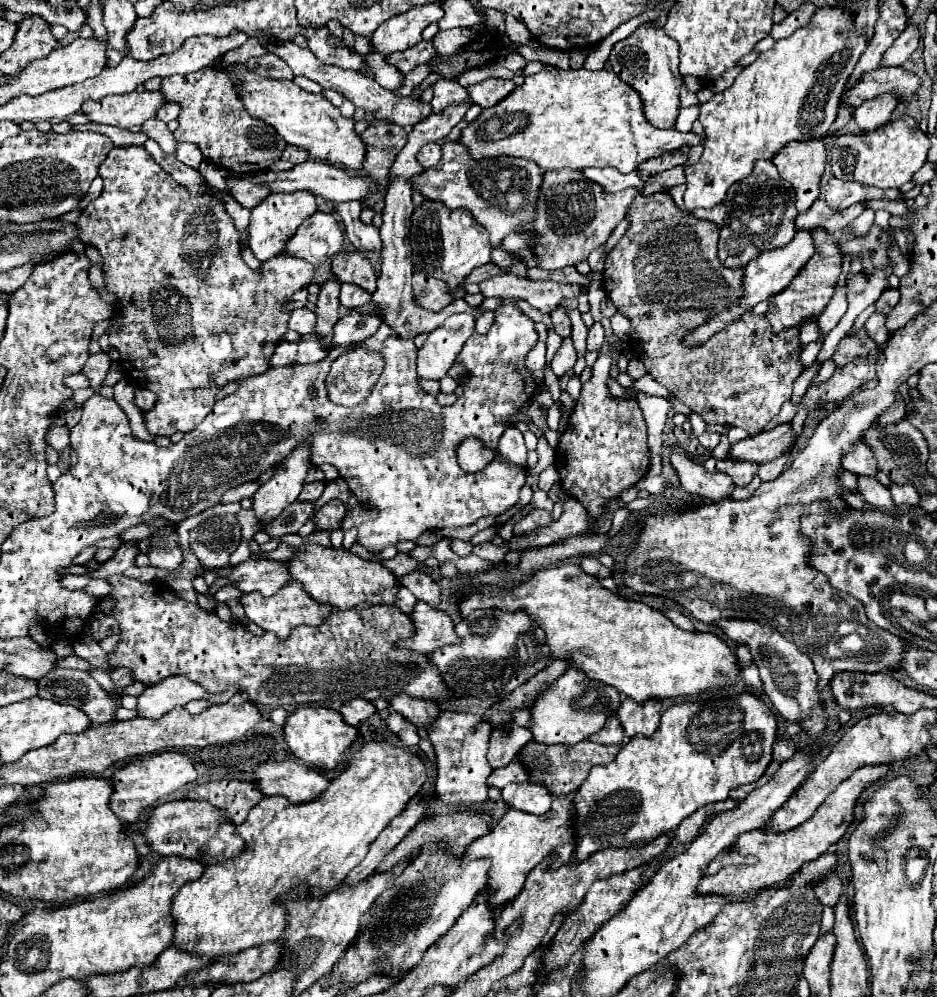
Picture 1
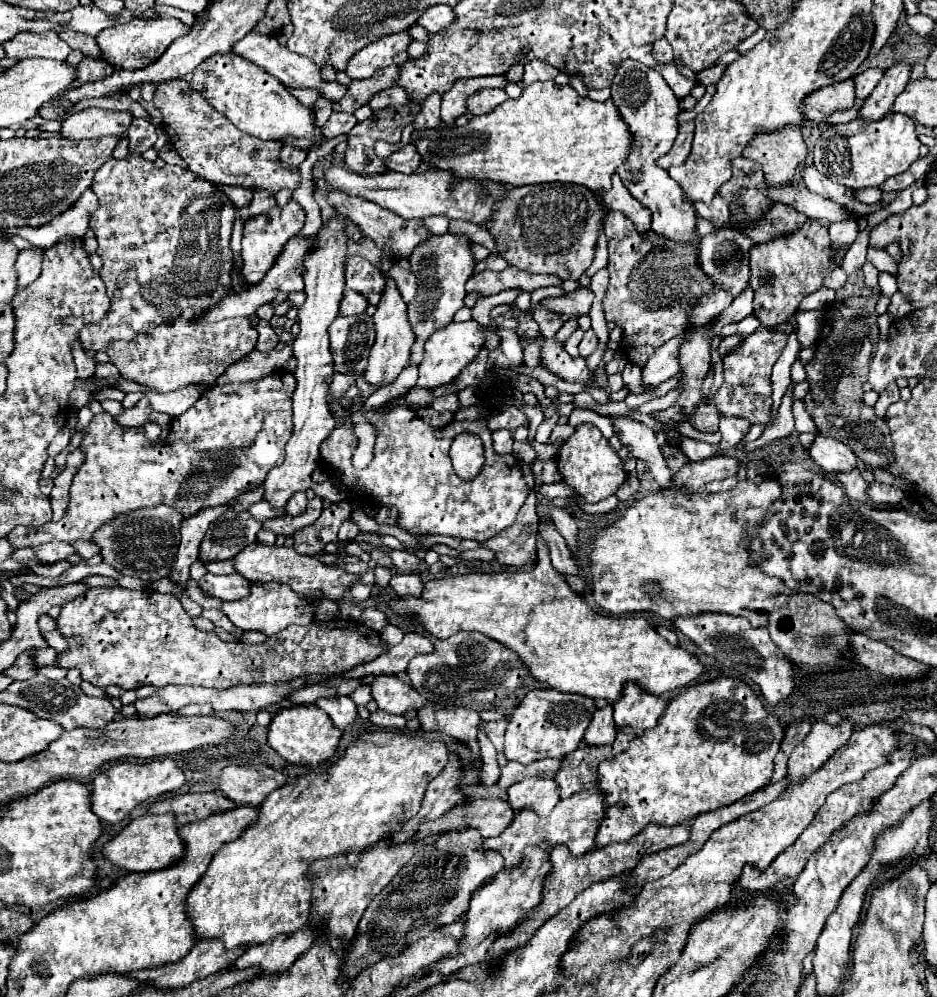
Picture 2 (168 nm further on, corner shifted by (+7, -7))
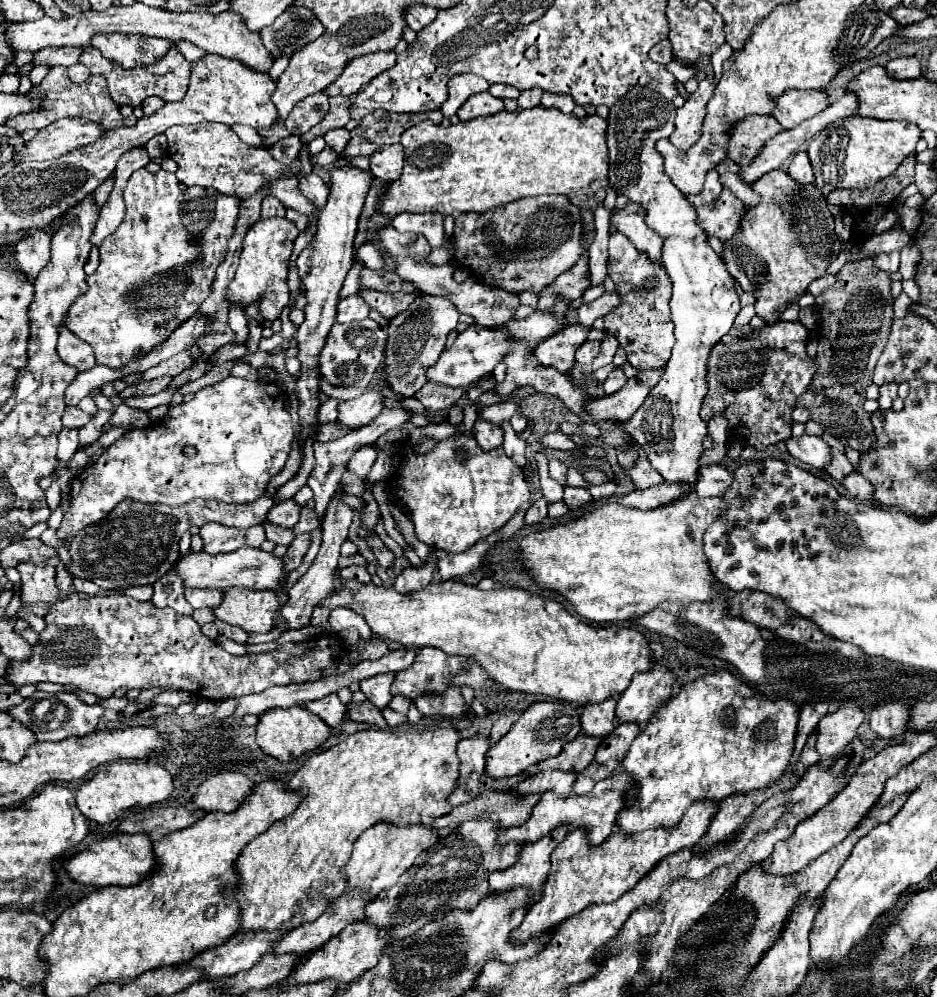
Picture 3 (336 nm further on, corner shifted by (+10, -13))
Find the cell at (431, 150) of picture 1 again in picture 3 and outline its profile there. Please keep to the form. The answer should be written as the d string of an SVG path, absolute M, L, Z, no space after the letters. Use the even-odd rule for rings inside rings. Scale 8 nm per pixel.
M385 145L371 155L371 173L385 183L395 181L401 177L403 161L405 157L401 145Z

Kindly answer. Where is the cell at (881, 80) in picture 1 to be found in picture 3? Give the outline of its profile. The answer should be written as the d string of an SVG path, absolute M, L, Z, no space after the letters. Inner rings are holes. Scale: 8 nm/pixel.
M785 91L783 97L777 97L775 101L775 111L771 113L785 129L797 127L801 121L811 119L813 115L817 115L819 111L823 111L827 107L827 95L823 91Z

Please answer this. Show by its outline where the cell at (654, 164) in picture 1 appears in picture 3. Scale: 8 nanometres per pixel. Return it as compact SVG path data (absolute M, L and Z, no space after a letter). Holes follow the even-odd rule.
M705 77L703 81L699 81L699 89L687 99L687 103L681 109L677 109L677 119L675 119L677 129L673 131L669 141L679 149L683 151L689 149L701 137L705 107L713 97L713 89L715 89L713 79Z

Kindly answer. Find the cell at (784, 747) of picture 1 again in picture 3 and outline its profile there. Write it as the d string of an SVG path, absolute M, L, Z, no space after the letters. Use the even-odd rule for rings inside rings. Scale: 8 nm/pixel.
M819 701L819 703L811 703L811 705L805 705L801 709L801 717L799 717L799 727L797 727L797 739L795 739L795 751L793 751L793 757L791 757L791 763L795 763L801 755L801 749L807 741L807 737L813 733L813 729L817 727L819 719L827 713L827 703L825 701Z

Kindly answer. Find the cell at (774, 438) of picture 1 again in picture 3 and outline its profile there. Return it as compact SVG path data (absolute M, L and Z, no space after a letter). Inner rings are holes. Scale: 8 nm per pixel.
M659 483L659 485L653 485L649 489L643 489L643 491L633 491L629 495L623 495L619 499L619 503L623 507L633 507L633 509L641 509L641 511L649 511L653 507L661 507L661 505L667 505L679 497L683 497L685 493L689 491L687 485L665 485L665 483Z

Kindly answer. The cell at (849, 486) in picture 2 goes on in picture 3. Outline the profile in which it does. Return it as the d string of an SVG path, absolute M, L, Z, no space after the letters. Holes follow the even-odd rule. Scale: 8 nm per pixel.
M831 451L831 459L829 465L825 465L825 471L833 481L841 483L849 473L853 473L853 465L841 451Z

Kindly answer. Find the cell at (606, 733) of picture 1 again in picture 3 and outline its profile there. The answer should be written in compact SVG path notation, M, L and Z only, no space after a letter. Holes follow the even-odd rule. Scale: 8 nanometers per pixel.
M615 699L601 701L601 705L585 705L581 711L581 729L593 737L607 737L613 731Z

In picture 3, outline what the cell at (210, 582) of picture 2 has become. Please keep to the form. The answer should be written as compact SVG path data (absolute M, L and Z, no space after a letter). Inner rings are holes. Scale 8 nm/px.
M185 589L185 599L195 607L215 607L223 601L221 591L215 589Z

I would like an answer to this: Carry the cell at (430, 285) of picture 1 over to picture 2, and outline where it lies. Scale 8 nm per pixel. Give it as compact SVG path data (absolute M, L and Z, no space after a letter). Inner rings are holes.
M396 265L396 267L392 267L392 271L388 275L396 281L404 303L410 303L416 297L416 293L418 293L418 283L416 283L416 277L412 275L412 271L408 267Z

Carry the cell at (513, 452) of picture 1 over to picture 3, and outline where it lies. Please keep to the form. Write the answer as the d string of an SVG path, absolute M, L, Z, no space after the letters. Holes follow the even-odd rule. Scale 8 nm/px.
M477 419L475 425L473 425L473 437L477 439L477 445L485 451L491 451L491 449L497 449L503 445L503 431L499 425L495 423L489 423L489 421L483 421L483 419Z

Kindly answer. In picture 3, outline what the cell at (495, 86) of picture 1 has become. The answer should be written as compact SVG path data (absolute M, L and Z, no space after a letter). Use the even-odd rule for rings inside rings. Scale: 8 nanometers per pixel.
M477 93L473 97L469 97L461 109L457 111L457 117L461 121L469 121L469 119L477 119L477 117L489 117L495 115L503 109L503 101L493 97L491 93Z

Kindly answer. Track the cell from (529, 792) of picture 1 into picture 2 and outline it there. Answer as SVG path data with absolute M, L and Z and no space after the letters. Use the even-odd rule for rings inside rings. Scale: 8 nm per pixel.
M530 777L508 789L508 803L514 811L530 809L540 817L548 817L558 799L558 787L554 779Z

